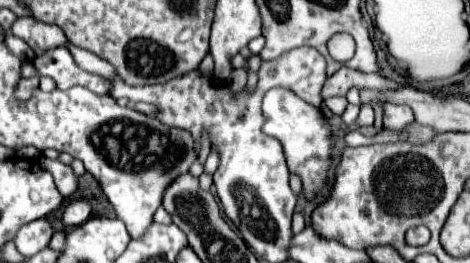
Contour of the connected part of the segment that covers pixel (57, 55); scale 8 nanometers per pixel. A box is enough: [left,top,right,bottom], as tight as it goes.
[31,47,109,95]

